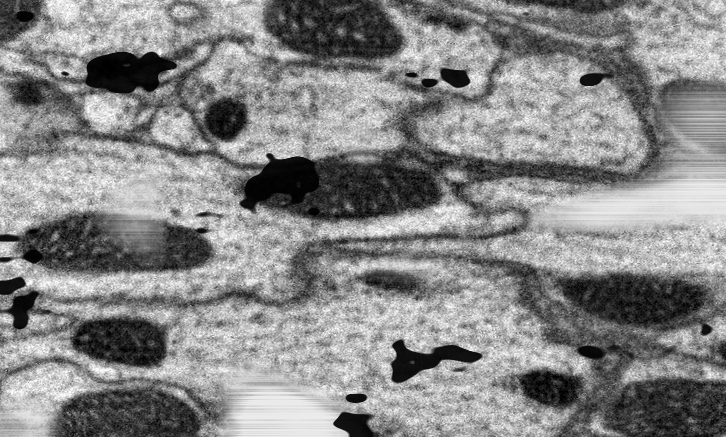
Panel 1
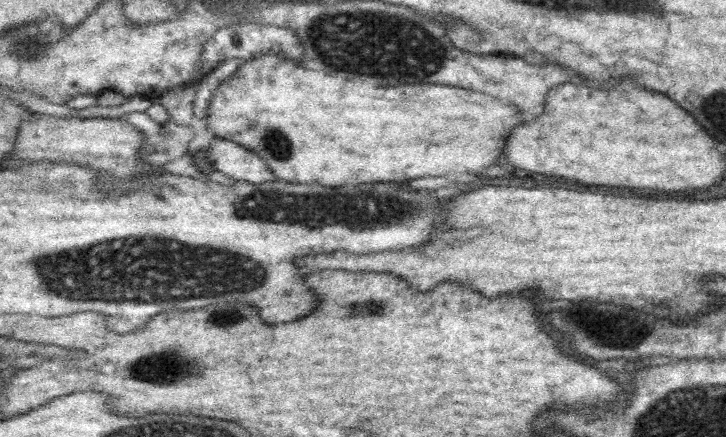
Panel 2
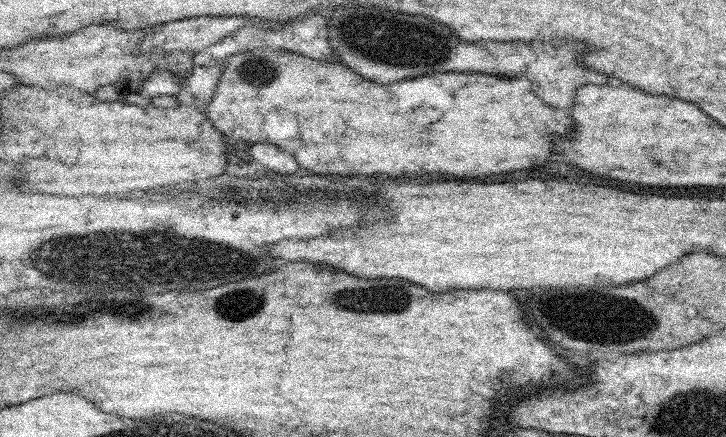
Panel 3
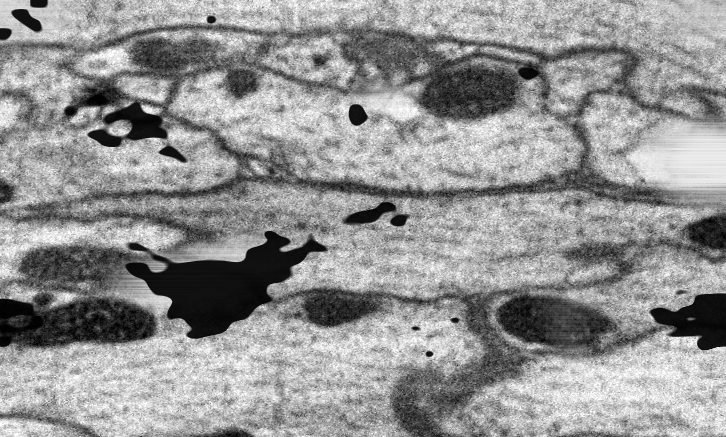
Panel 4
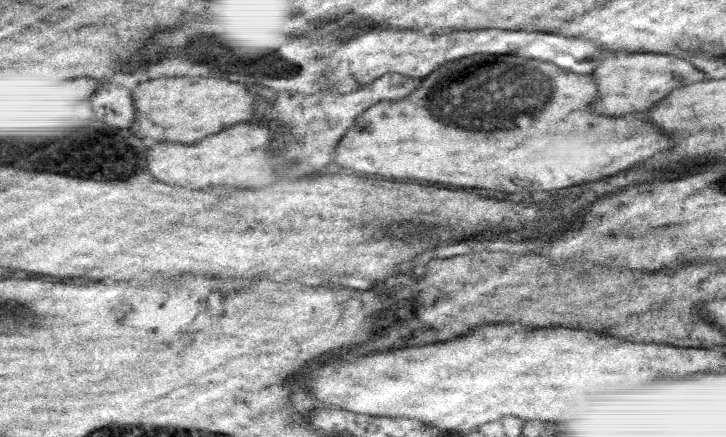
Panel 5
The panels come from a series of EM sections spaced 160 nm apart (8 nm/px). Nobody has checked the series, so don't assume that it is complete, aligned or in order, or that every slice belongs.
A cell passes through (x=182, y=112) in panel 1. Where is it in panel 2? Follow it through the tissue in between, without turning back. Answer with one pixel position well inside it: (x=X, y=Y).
(x=230, y=158)

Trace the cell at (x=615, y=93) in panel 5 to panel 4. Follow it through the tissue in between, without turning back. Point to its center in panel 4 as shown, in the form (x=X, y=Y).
(x=570, y=80)

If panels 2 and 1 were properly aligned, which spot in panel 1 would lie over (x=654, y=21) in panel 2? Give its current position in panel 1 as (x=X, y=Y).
(x=613, y=13)

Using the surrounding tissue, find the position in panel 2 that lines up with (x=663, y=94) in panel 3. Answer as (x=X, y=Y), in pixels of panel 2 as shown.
(x=649, y=101)

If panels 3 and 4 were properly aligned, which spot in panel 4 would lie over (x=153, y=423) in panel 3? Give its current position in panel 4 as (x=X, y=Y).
(x=141, y=434)

